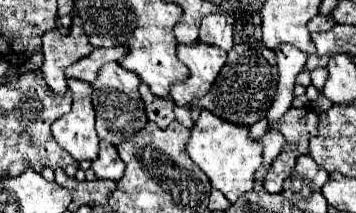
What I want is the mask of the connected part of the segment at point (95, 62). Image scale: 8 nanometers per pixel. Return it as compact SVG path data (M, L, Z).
M99 47L99 49L93 49L91 55L79 59L71 67L67 67L65 75L81 79L81 81L87 81L87 83L93 83L93 79L97 79L99 71L101 71L101 67L105 63L109 63L109 61L121 61L125 55L127 55L125 47L111 47L111 49Z

